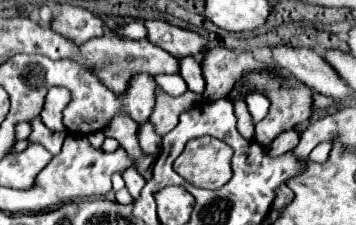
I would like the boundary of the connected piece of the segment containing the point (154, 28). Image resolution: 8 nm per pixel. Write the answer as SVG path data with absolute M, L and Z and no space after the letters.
M145 20L147 28L147 40L155 46L167 50L169 54L183 58L183 56L195 56L201 52L201 48L207 48L207 40L199 36L197 32L183 30L179 26L173 26L163 20Z

